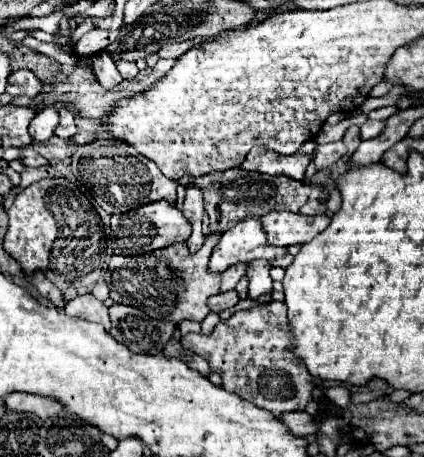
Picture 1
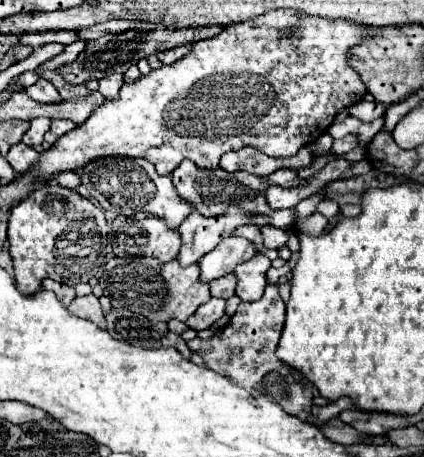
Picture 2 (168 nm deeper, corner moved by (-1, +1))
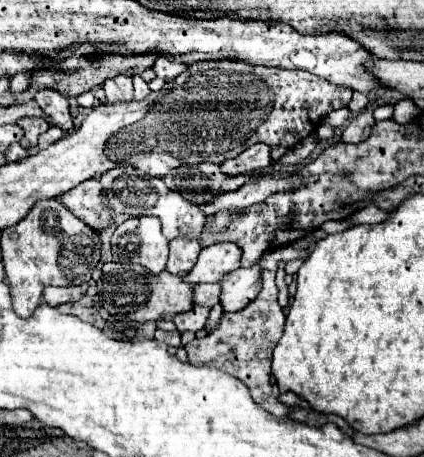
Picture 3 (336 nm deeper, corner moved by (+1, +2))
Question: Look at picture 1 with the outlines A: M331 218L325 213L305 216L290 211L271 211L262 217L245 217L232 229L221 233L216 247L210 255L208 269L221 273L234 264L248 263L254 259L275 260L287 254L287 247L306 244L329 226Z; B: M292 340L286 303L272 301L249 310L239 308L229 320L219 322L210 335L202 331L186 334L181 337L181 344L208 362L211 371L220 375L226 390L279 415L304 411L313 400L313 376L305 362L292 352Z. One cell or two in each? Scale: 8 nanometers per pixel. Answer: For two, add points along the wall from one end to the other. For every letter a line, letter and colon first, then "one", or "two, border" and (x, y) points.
A: two, border (261, 217), (260, 223), (266, 242), (272, 246), (286, 247)
B: one

